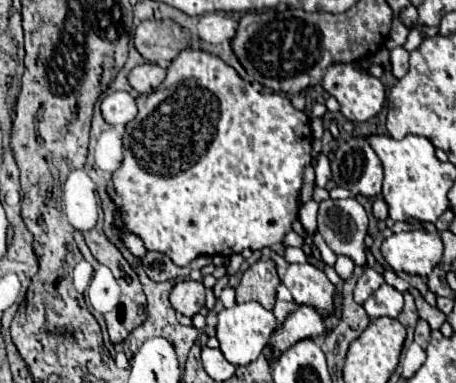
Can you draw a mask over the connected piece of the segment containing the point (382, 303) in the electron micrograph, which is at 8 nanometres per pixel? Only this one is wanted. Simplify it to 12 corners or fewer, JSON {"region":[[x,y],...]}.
{"region":[[384,283],[364,303],[370,319],[398,317],[402,293]]}

